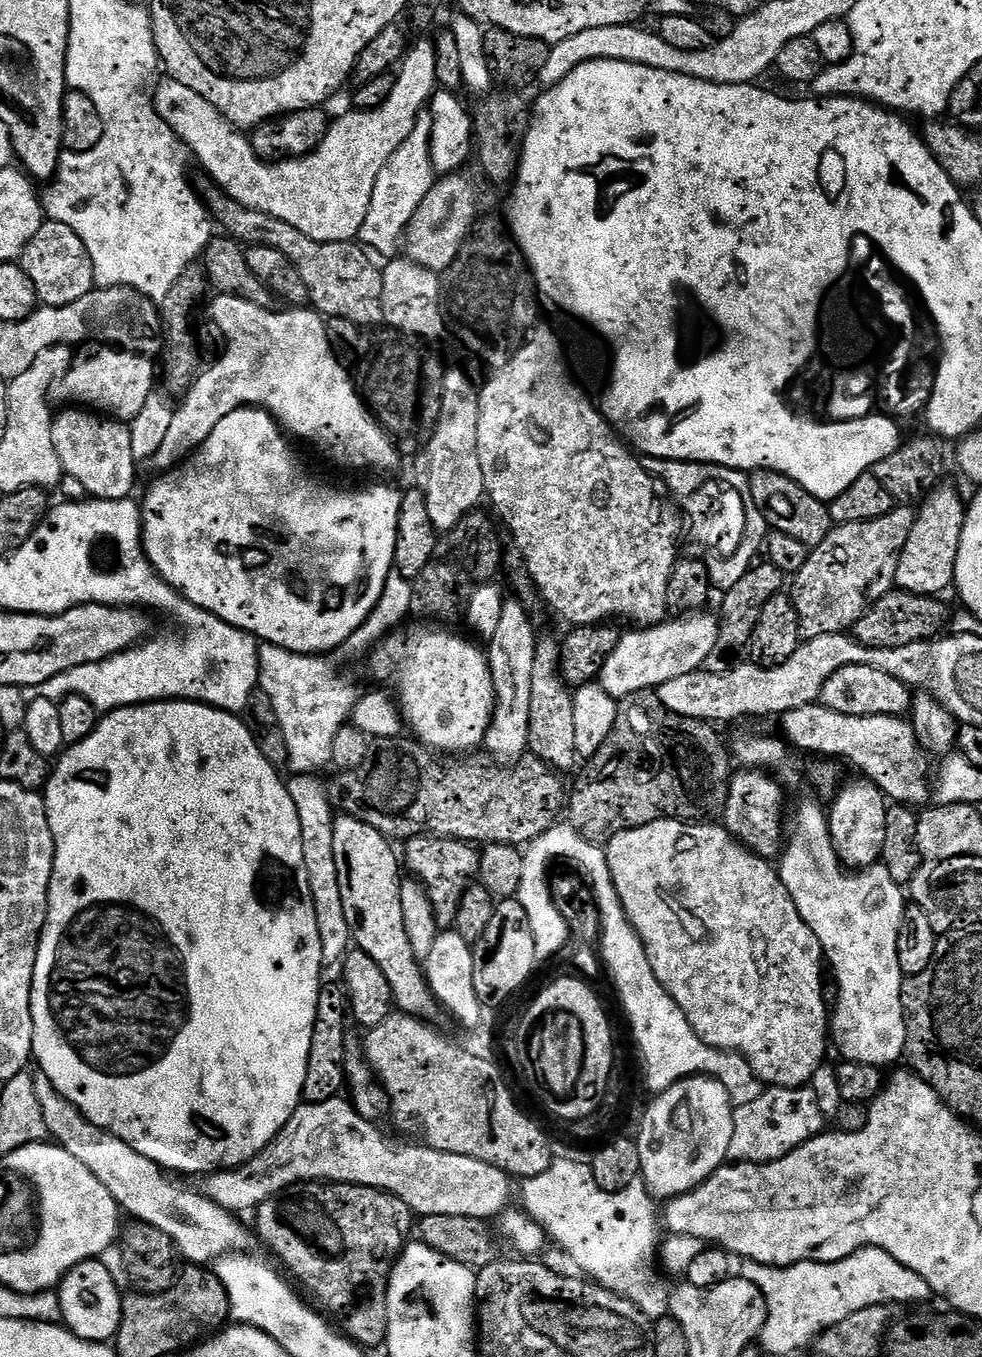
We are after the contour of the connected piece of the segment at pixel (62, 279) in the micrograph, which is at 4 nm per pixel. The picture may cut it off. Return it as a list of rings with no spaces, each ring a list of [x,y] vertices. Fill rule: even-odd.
[[[45,219],[38,234],[34,234],[34,238],[30,238],[30,242],[24,247],[18,263],[26,278],[34,282],[36,299],[45,308],[70,306],[70,302],[86,298],[86,294],[90,294],[97,287],[94,266],[82,238],[78,238],[78,234],[70,230],[70,226],[57,220]]]

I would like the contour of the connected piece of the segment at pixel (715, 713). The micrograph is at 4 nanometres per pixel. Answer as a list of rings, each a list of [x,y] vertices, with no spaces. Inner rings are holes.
[[[835,632],[813,640],[804,640],[800,649],[786,662],[782,662],[782,666],[760,668],[754,663],[744,662],[726,674],[710,674],[703,670],[691,672],[682,674],[682,678],[670,678],[670,682],[662,682],[662,686],[655,689],[655,694],[662,706],[666,706],[666,710],[695,720],[717,722],[716,720],[740,720],[743,716],[779,717],[798,706],[817,703],[822,686],[830,674],[838,674],[842,666],[874,666],[883,672],[898,673],[905,684],[916,686],[924,672],[923,666],[908,660],[900,668],[900,656],[897,649],[867,648],[851,635]]]

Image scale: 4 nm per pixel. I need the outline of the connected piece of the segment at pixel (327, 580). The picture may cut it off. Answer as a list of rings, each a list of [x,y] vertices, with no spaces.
[[[254,407],[239,408],[226,414],[218,426],[202,442],[188,459],[169,468],[149,486],[141,501],[141,540],[147,561],[162,579],[176,592],[179,592],[194,606],[212,612],[219,620],[256,637],[257,641],[276,644],[291,652],[305,654],[328,654],[339,646],[347,645],[350,634],[366,622],[370,610],[382,594],[386,578],[393,575],[394,546],[396,545],[396,527],[400,509],[399,491],[395,492],[388,484],[372,484],[361,492],[343,492],[340,488],[331,488],[328,484],[319,484],[312,476],[304,473],[302,465],[292,453],[289,437],[285,435],[272,415]]]

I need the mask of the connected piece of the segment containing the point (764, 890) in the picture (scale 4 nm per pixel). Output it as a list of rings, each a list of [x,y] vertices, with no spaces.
[[[659,820],[650,822],[650,826],[642,826],[634,830],[626,830],[609,840],[606,845],[608,865],[614,886],[618,890],[618,898],[624,907],[626,918],[638,934],[642,946],[646,950],[646,958],[650,958],[650,966],[663,986],[664,991],[675,1002],[676,1007],[686,1014],[686,1022],[712,1048],[722,1052],[733,1051],[751,1066],[754,1074],[765,1085],[773,1088],[803,1088],[811,1081],[812,1075],[825,1063],[824,1051],[830,1048],[830,1008],[824,1005],[824,980],[820,977],[821,966],[825,963],[824,952],[814,931],[798,914],[786,886],[780,881],[780,873],[772,868],[763,856],[749,852],[728,829],[716,822],[685,822],[683,820]]]

